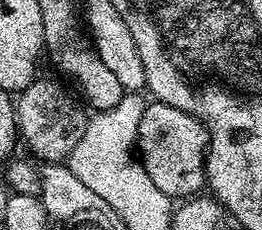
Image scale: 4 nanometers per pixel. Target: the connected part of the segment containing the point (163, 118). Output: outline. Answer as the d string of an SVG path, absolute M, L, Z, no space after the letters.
M153 100L146 105L141 117L137 141L140 160L159 192L163 192L171 200L188 200L202 193L207 182L205 156L209 136L200 120L179 108Z

